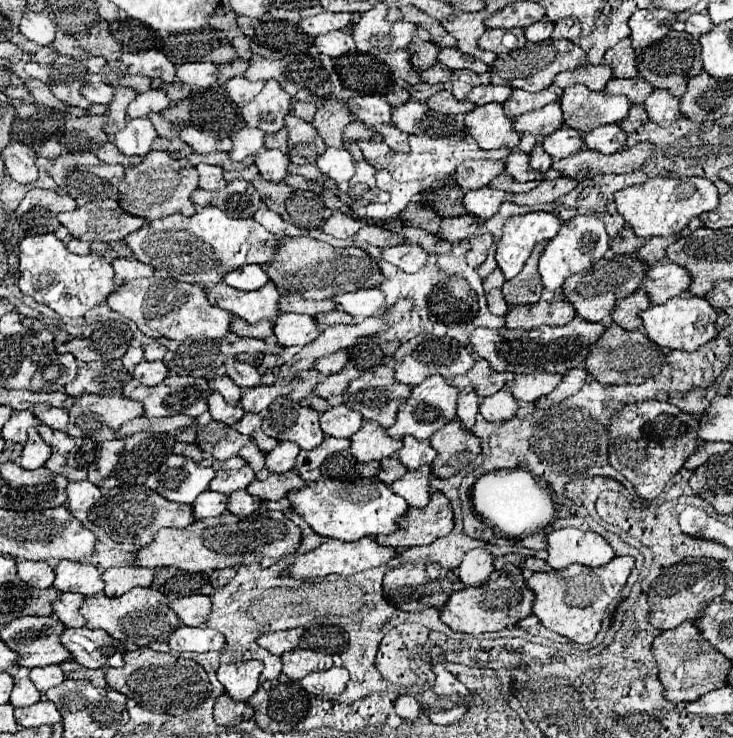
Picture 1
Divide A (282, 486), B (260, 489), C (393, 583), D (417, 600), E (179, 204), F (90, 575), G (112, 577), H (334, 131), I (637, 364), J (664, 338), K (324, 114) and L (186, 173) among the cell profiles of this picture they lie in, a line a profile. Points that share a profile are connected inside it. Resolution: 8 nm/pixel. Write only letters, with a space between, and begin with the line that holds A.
A B
C D
E L
F
G
H K
I
J

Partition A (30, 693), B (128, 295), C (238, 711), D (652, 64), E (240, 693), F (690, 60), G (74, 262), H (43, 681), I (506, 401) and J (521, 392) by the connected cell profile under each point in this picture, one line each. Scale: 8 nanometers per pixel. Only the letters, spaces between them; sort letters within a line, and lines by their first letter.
A
B
C
D F
E
G
H
I
J

